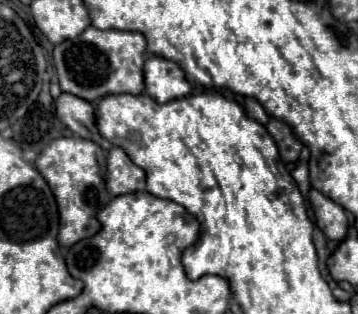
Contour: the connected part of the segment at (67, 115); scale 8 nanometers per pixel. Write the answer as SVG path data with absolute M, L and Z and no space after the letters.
M62 92L56 98L56 116L62 124L66 124L80 138L88 138L100 144L104 150L112 148L112 144L106 138L102 138L102 134L98 132L94 104L88 104L86 100L80 100L78 96Z

